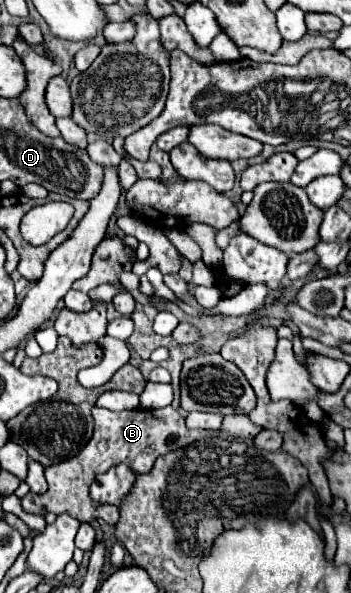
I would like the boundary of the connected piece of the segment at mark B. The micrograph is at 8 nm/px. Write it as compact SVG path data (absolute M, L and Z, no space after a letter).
M93 407L93 419L95 419L95 429L93 429L93 437L87 443L87 447L83 447L79 455L45 469L45 479L49 481L49 489L43 495L27 493L21 499L25 513L33 513L33 515L45 515L49 511L55 515L69 513L71 517L75 517L81 523L91 523L95 519L101 519L109 525L117 525L119 509L115 509L113 505L95 505L91 501L89 487L91 487L91 481L99 473L115 467L119 463L125 463L133 473L147 473L147 471L151 471L151 467L159 455L187 447L207 435L217 437L217 435L225 433L233 439L253 439L261 431L257 425L253 425L249 421L247 415L227 415L221 423L221 429L217 429L217 431L189 429L185 425L185 417L179 415L173 407L131 409L131 411L121 411L121 413Z

